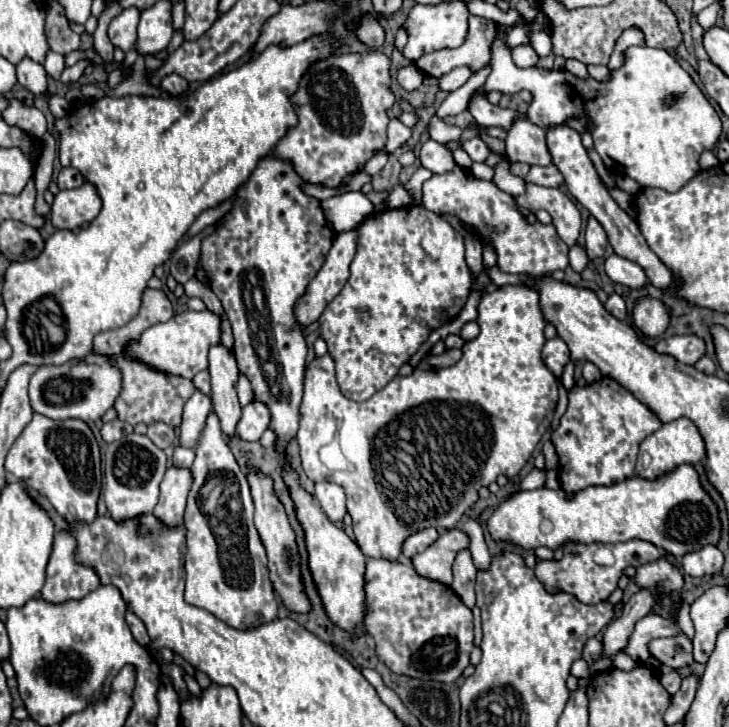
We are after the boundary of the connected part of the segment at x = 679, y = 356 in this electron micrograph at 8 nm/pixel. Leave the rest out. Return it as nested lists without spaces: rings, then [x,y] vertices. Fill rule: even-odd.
[[[674,335],[674,337],[660,339],[654,345],[654,349],[658,353],[674,357],[678,363],[684,365],[694,365],[706,353],[704,341],[698,339],[696,335]]]

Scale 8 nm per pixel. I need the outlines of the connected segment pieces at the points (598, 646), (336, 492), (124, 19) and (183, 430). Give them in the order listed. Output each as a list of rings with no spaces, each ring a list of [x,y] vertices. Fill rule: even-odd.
[[[592,637],[588,643],[586,643],[586,647],[584,647],[584,661],[588,663],[588,665],[592,665],[596,659],[600,659],[600,655],[602,655],[602,641],[598,641],[596,637]]]
[[[329,481],[318,482],[314,487],[314,497],[318,499],[322,511],[328,515],[332,523],[340,523],[344,519],[346,495],[339,485]]]
[[[128,7],[112,19],[108,35],[110,35],[110,41],[114,47],[128,51],[136,43],[138,19],[140,19],[140,9],[136,9],[136,7]]]
[[[194,393],[194,395],[186,401],[182,425],[178,427],[178,429],[180,429],[180,431],[178,431],[178,439],[180,439],[180,445],[182,445],[182,447],[190,447],[190,449],[196,447],[210,409],[212,409],[210,397],[204,395],[204,393]]]

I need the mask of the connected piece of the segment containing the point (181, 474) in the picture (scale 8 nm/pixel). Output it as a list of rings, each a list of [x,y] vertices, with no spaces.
[[[166,469],[166,475],[160,483],[160,501],[154,507],[154,517],[162,525],[180,527],[184,523],[188,485],[192,485],[192,475],[188,469]]]

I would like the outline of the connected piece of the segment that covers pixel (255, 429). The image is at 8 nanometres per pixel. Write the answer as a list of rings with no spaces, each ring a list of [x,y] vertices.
[[[254,399],[244,407],[236,435],[238,439],[244,439],[244,441],[258,441],[264,429],[268,429],[268,425],[270,425],[268,405]]]

